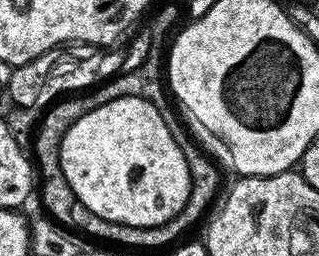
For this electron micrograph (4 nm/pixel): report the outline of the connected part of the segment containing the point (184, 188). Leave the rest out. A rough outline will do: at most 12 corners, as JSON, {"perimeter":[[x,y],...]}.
{"perimeter":[[142,95],[80,115],[58,154],[86,213],[169,226],[187,154]]}

